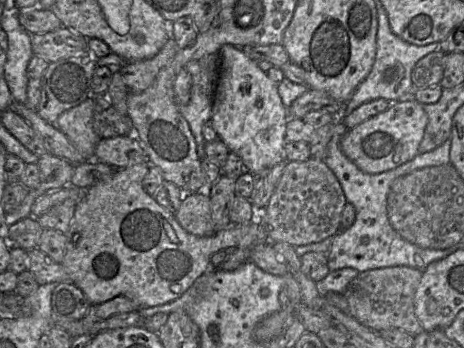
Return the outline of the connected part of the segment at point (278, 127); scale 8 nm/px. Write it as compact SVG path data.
M226 44L219 50L219 78L212 99L212 124L230 151L243 161L245 170L257 174L286 160L286 126L291 115L275 83L242 48Z

